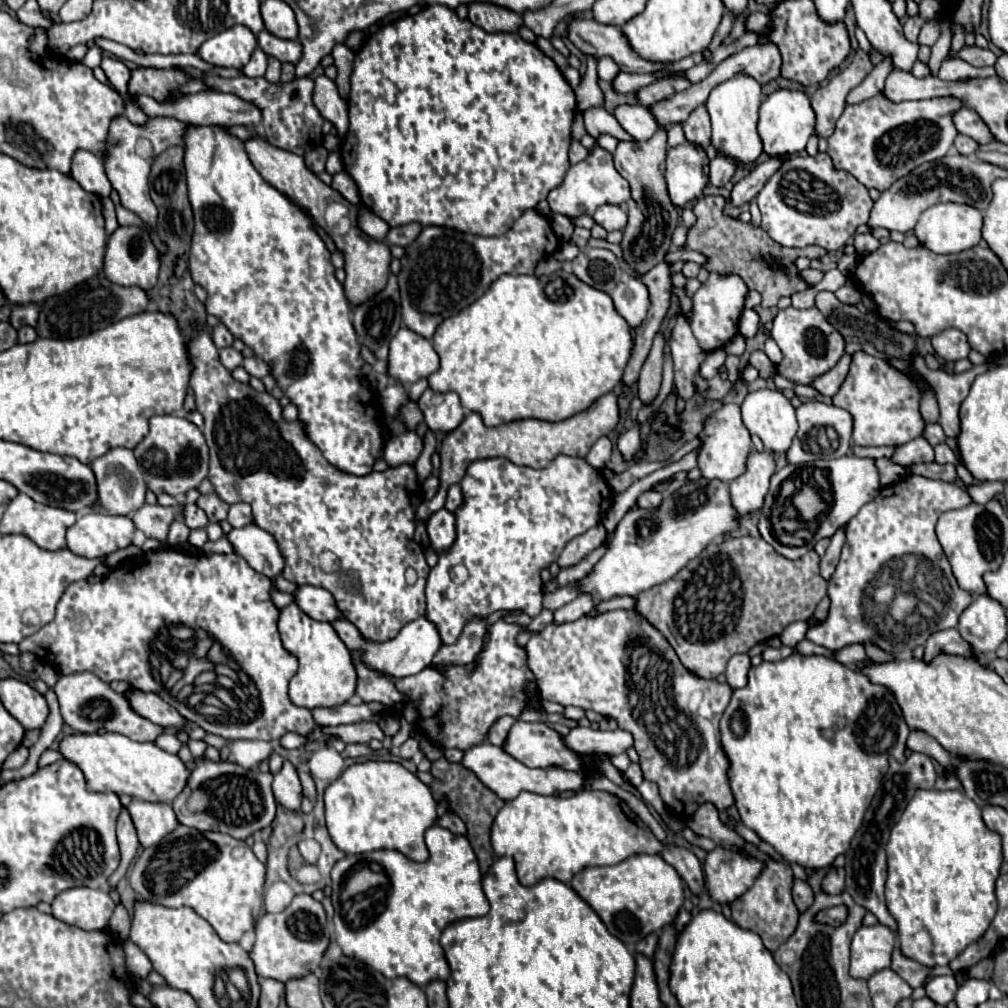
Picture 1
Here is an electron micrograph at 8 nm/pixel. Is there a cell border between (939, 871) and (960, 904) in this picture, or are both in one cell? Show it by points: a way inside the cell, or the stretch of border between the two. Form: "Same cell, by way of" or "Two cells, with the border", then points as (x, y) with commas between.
Same cell, by way of (954, 906)

